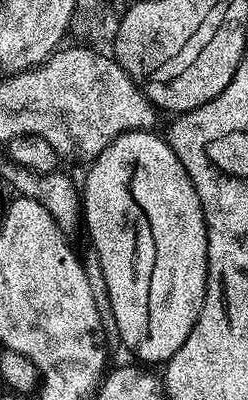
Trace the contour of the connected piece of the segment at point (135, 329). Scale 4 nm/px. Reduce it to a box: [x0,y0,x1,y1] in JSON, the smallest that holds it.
[83,129,209,365]

